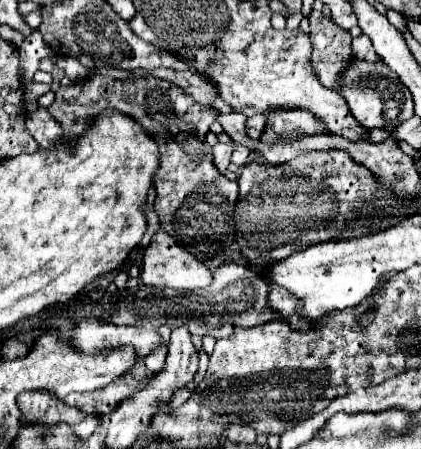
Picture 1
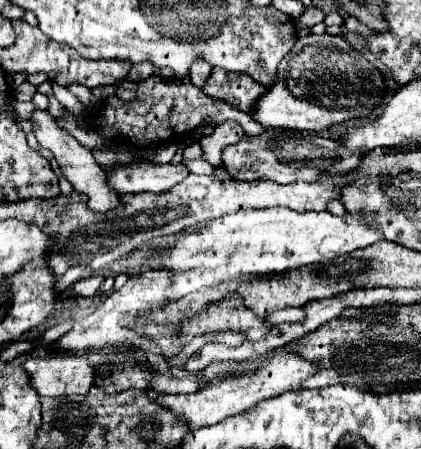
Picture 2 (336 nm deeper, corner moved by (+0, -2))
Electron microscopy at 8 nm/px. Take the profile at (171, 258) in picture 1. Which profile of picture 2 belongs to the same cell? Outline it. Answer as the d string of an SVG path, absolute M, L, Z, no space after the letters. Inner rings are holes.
M36 109L34 115L32 115L32 123L34 123L34 135L36 135L38 143L54 153L54 159L58 161L62 175L72 183L74 191L84 193L88 197L88 209L92 209L96 213L106 213L106 211L112 211L112 209L116 209L120 205L120 195L116 193L116 189L108 187L108 175L94 161L92 151L88 147L84 147L72 135L68 135L66 131L62 131L58 127L58 123L46 111L38 111Z

